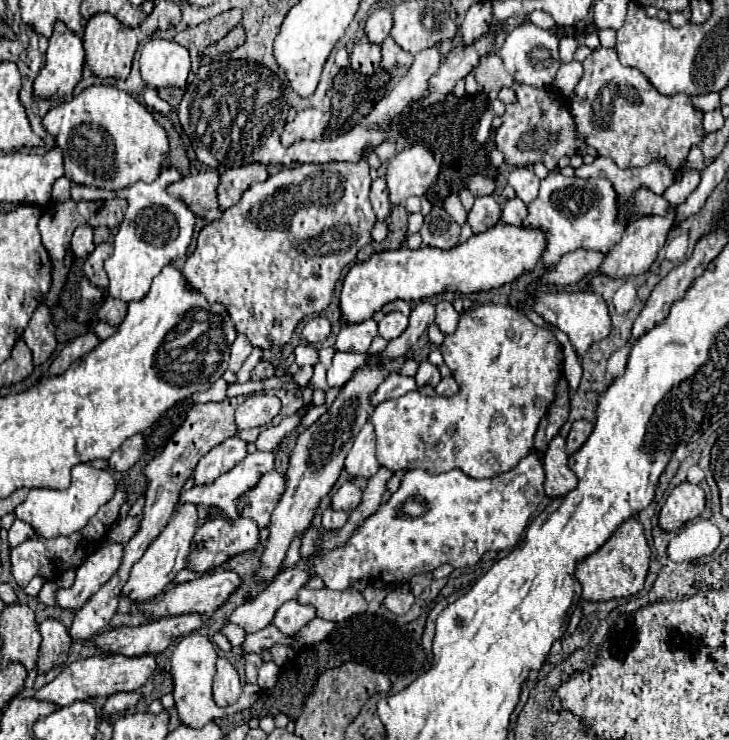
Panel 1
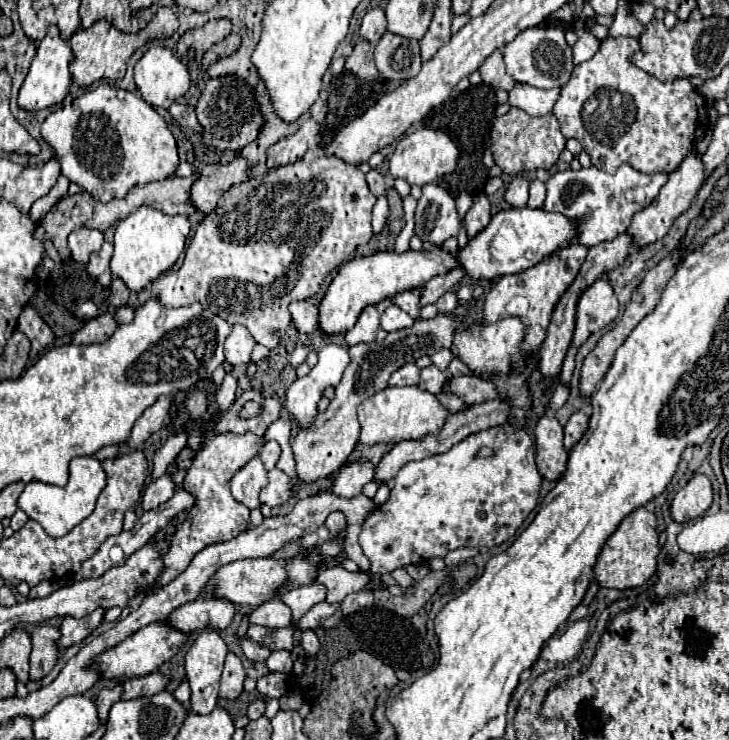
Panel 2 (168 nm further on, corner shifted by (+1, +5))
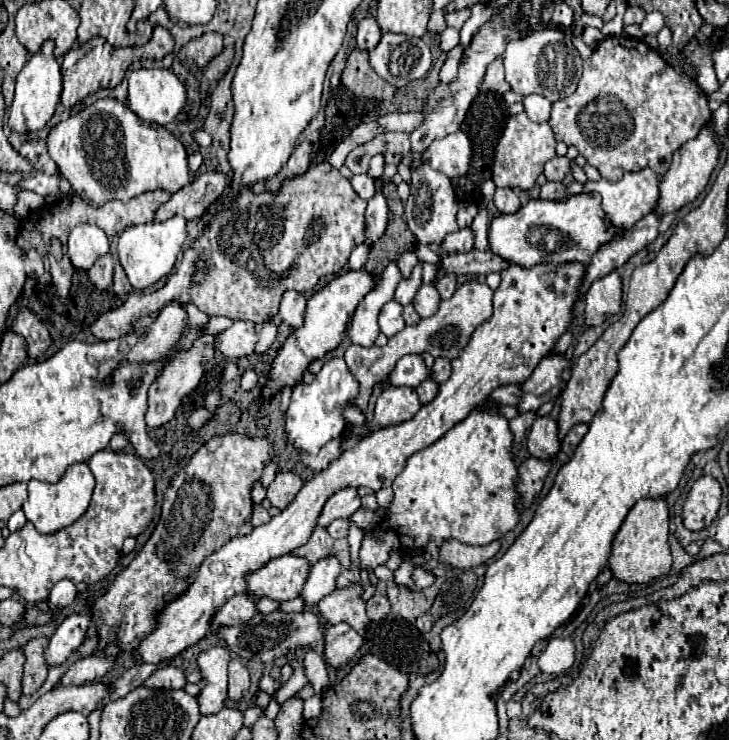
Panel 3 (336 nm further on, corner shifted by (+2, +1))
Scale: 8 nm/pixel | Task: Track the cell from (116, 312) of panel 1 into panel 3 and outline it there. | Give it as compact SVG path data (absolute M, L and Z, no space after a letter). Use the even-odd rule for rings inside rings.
M117 261L117 265L115 265L115 275L113 275L113 291L115 291L115 295L117 297L127 297L129 293L131 293L131 285L129 285L129 281L127 281L127 277L125 277L125 273L123 273L123 267L119 265L119 261Z

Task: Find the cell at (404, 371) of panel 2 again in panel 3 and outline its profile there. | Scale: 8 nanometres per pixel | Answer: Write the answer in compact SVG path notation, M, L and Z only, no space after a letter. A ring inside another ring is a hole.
M407 355L397 361L395 371L389 377L389 383L395 387L417 387L423 379L429 377L429 371L419 355Z

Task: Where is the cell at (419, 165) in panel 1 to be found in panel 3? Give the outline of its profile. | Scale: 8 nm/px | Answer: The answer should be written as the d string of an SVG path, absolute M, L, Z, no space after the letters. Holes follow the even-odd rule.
M455 131L443 139L435 139L425 151L403 155L401 163L409 169L429 165L447 177L461 177L469 169L471 141L463 131Z

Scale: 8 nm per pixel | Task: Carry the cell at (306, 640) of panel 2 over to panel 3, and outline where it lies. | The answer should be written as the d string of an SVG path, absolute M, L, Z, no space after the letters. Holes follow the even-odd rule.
M307 649L303 665L305 665L307 677L309 677L309 681L315 689L315 695L323 695L325 687L327 687L327 669L325 669L325 663L323 663L321 655L315 653L313 649Z

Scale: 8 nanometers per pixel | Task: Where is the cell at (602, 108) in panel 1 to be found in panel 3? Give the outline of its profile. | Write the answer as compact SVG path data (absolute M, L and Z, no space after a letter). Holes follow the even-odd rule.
M619 35L605 37L589 59L583 61L583 75L573 95L555 101L549 125L555 131L557 141L573 145L579 153L593 165L601 177L609 181L619 181L627 171L641 171L649 167L659 177L667 173L671 165L673 153L687 141L695 139L701 127L707 125L711 111L707 105L707 95L693 79L687 79L679 71L675 71L657 51L653 51L643 41L643 51L639 49L641 41Z

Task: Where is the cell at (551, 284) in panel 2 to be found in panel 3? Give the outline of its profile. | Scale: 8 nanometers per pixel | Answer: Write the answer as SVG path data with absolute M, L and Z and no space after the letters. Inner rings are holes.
M539 263L531 269L511 265L501 271L501 285L493 293L491 319L475 329L469 343L459 351L457 359L451 361L453 373L439 387L437 397L431 403L423 405L411 421L379 429L355 443L353 449L343 451L341 457L335 459L325 471L317 473L311 481L307 481L297 497L287 505L287 509L275 515L267 525L255 527L251 535L231 539L219 551L209 555L203 561L193 585L157 617L157 627L139 641L133 657L135 663L157 665L161 661L169 661L187 647L195 645L201 637L205 637L211 631L209 621L215 611L225 605L233 595L245 593L245 573L255 571L263 567L269 559L287 555L309 541L313 529L317 527L323 505L333 493L349 485L365 485L373 491L379 491L381 487L391 487L395 477L403 471L405 461L413 453L433 445L449 429L461 423L475 405L487 399L487 395L495 387L507 383L521 385L533 373L537 363L549 355L555 341L569 329L583 273L583 263Z

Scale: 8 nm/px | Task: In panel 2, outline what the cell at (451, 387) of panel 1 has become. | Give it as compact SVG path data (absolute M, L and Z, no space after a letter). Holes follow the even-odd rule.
M452 377L450 391L458 397L462 397L468 405L484 403L498 397L498 389L494 381L482 379L482 377Z

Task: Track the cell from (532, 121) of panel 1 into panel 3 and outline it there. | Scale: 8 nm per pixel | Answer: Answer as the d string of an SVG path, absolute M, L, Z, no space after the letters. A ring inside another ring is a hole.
M525 113L509 117L495 149L495 161L493 161L495 185L513 189L531 189L537 177L543 173L543 165L557 155L555 145L557 139L549 123L533 123Z

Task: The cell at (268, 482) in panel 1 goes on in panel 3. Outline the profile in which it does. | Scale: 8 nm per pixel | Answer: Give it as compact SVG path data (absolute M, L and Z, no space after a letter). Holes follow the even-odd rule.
M279 471L275 481L267 487L267 499L271 501L273 507L285 509L293 501L293 497L299 493L301 487L303 487L303 481L297 475Z

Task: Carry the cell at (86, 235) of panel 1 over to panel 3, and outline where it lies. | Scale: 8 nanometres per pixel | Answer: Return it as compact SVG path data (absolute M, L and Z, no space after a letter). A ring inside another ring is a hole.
M77 225L69 233L69 259L77 269L89 269L95 259L109 251L107 235L95 225Z

